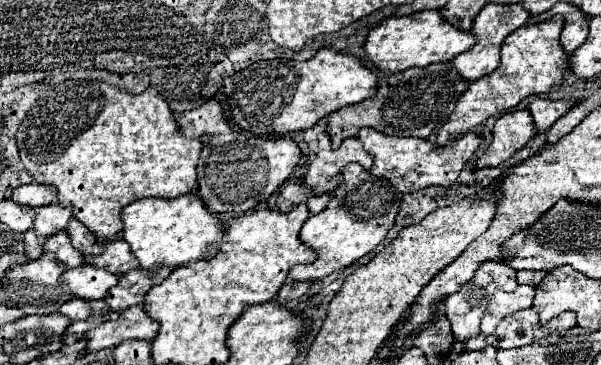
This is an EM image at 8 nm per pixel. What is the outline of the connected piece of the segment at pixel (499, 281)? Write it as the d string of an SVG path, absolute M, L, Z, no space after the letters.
M485 261L483 265L479 265L479 269L475 271L475 275L457 291L457 293L451 293L445 297L445 315L451 323L451 329L453 329L453 335L463 341L463 339L469 339L473 335L479 333L479 323L485 315L485 309L487 305L491 303L493 295L497 291L515 291L519 285L515 281L515 269L511 269L505 261Z

